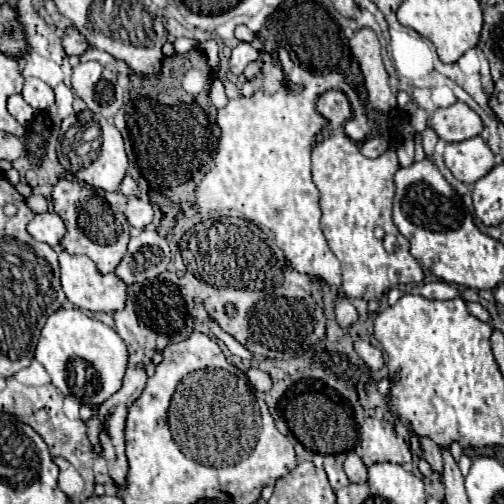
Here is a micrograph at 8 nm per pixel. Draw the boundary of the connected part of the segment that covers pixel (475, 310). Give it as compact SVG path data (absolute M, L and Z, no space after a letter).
M468 302L468 312L470 312L472 316L476 316L478 320L490 324L490 314L488 314L488 310L486 310L482 304L478 304L478 302Z

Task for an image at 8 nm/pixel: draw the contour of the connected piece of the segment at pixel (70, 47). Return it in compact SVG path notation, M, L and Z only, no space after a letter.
M66 28L62 36L62 46L68 56L80 56L88 48L88 42L76 28Z

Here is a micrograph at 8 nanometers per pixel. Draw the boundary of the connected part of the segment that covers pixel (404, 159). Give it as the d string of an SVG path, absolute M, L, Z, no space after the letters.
M404 142L398 148L398 160L400 160L400 166L412 166L414 164L414 142Z

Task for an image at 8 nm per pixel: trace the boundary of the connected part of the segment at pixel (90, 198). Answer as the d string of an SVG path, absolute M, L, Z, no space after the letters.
M60 178L52 190L52 206L54 212L64 220L66 234L62 238L62 246L68 254L84 254L88 256L100 274L110 274L116 270L120 260L126 254L126 244L130 240L128 234L128 220L122 210L114 208L100 190Z

